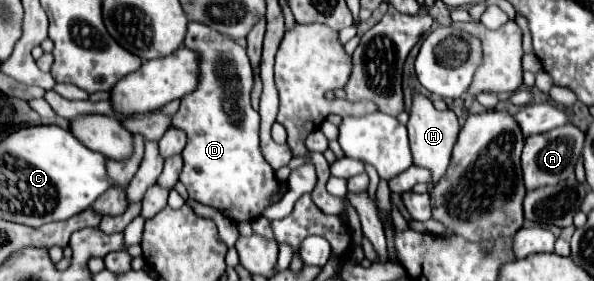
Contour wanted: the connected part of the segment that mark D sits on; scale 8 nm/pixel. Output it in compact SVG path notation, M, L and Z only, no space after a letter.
M195 21L187 27L185 45L201 55L201 77L199 87L191 95L185 95L181 99L181 107L173 117L173 127L181 129L187 135L187 145L183 149L183 171L179 181L187 187L191 199L219 209L233 221L253 221L265 207L269 207L269 195L275 191L277 179L271 165L263 161L259 145L259 113L251 107L249 101L253 69L247 51L233 39Z

